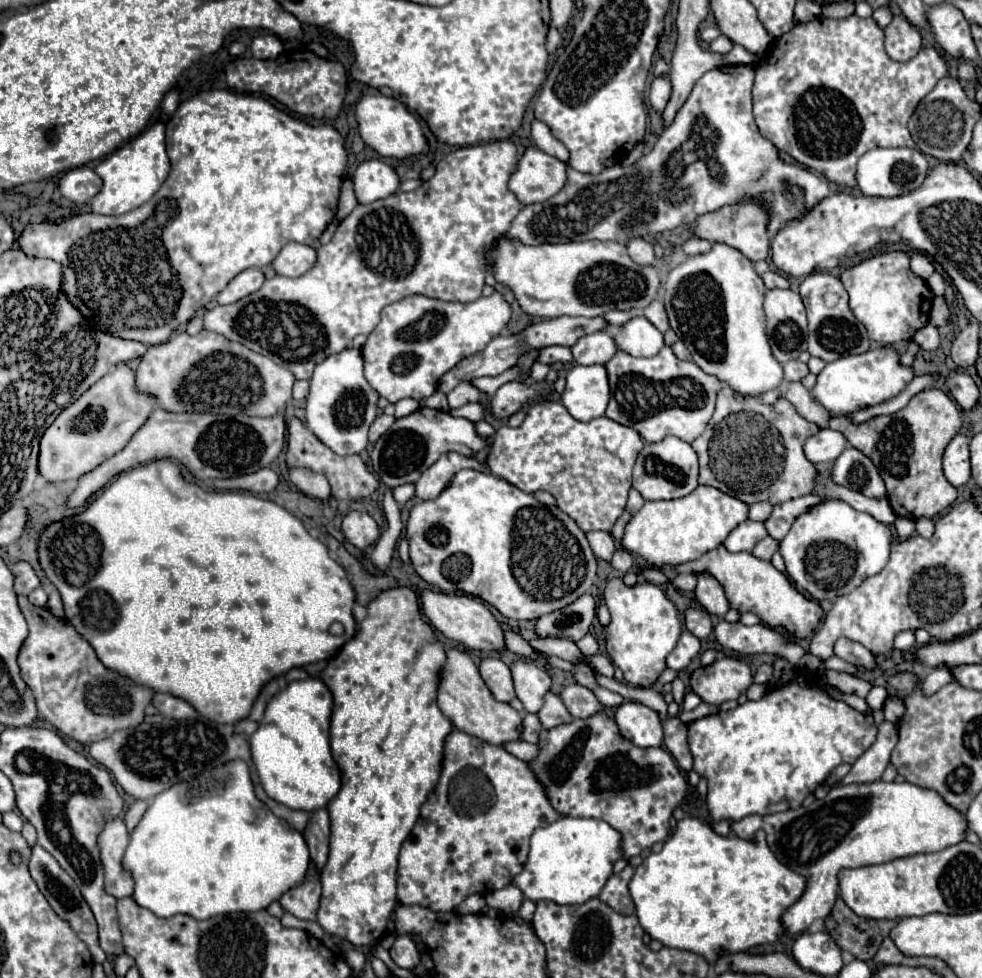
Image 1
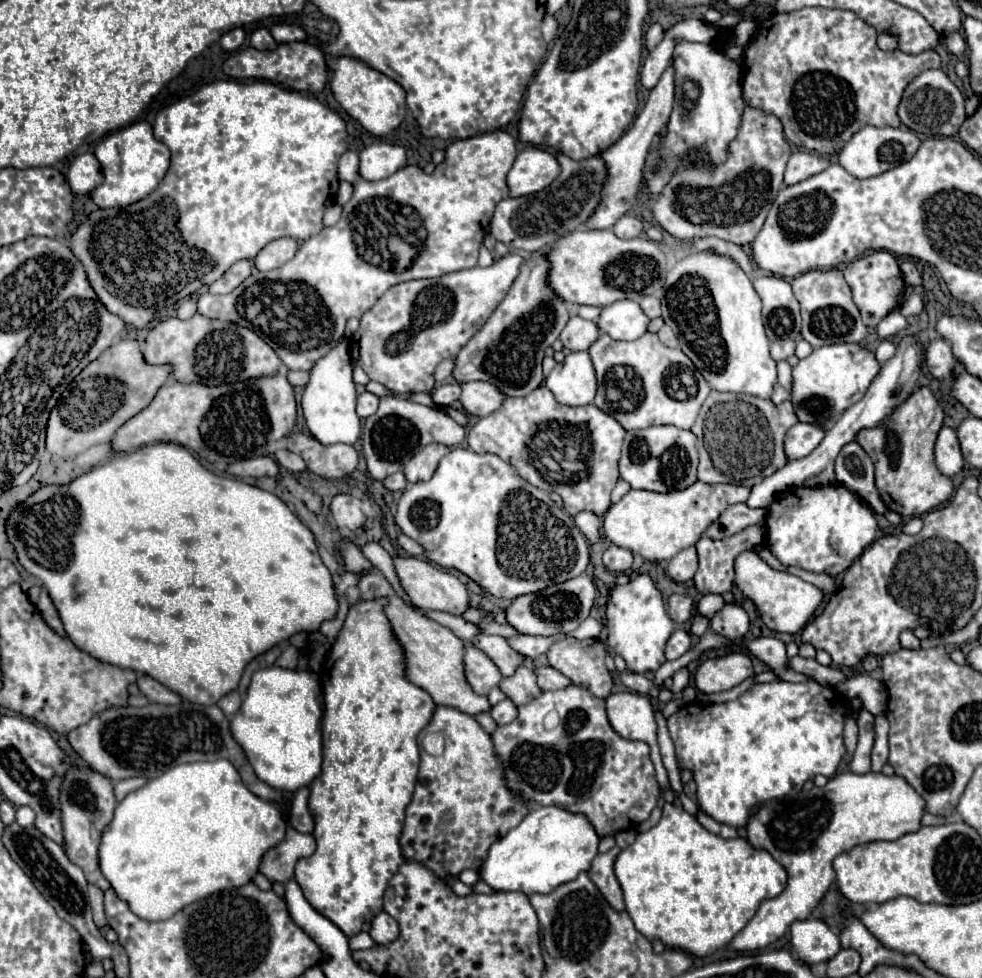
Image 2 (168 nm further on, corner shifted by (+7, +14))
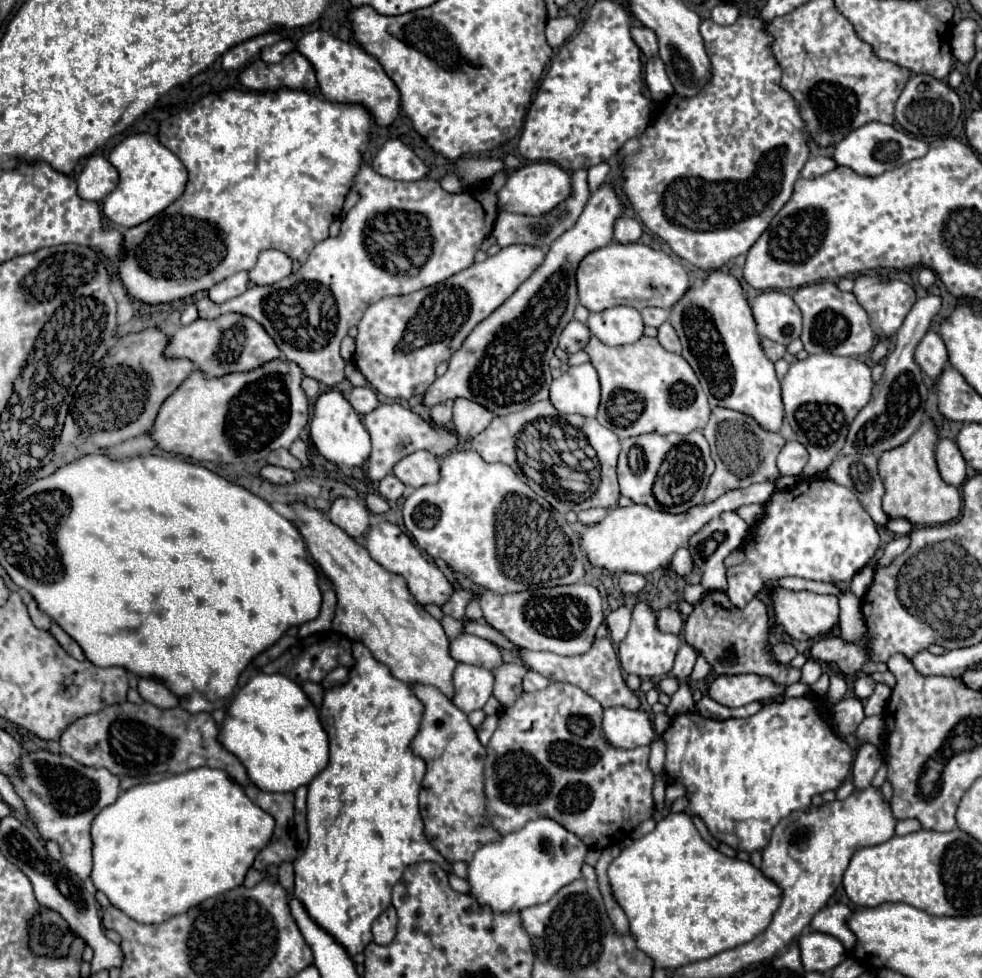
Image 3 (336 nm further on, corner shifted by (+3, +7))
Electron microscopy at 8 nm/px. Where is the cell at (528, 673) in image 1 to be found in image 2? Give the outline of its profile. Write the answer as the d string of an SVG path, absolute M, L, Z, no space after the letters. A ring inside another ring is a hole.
M478 634L468 644L474 646L474 648L478 648L478 650L482 650L498 666L498 670L502 672L502 676L510 676L522 664L522 660L524 660L518 652L514 652L508 646L506 638L502 638L502 636Z

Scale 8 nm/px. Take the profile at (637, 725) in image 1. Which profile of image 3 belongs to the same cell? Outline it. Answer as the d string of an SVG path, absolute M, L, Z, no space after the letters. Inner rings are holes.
M610 707L604 711L602 737L614 747L640 747L650 745L656 737L650 715L644 709Z

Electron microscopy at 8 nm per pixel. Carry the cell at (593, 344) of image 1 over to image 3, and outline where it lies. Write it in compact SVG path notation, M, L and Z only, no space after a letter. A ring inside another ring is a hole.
M570 321L566 325L566 329L562 331L562 335L560 335L560 347L566 353L576 353L576 351L586 347L588 339L590 339L588 327L584 323L580 323L580 321Z

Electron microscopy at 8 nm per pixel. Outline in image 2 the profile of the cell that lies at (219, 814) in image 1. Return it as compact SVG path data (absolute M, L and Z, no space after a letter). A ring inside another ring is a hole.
M220 758L216 762L192 762L192 764L180 764L174 768L168 768L162 776L148 780L142 788L126 794L126 798L122 802L116 804L114 808L114 816L112 822L102 830L102 842L98 848L98 860L100 860L100 870L104 874L104 878L110 882L112 890L116 892L116 896L120 900L124 900L128 904L128 908L140 916L142 920L168 920L172 918L180 908L210 896L214 892L220 892L224 888L238 888L240 884L248 884L254 874L258 872L260 866L260 856L264 856L264 852L268 848L272 848L272 844L278 844L280 840L284 840L284 818L282 812L276 804L258 798L256 794L252 794L244 782L240 780L240 774L236 772L236 768L232 766L230 760Z

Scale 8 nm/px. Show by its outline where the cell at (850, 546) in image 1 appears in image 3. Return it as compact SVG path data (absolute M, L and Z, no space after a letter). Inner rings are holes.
M814 479L808 493L798 495L798 491L794 491L794 497L790 497L790 489L786 489L772 495L772 499L766 505L764 517L760 519L760 523L756 523L756 533L752 533L748 543L742 545L742 549L746 551L746 563L740 567L730 567L726 573L728 575L726 595L734 607L744 607L748 601L752 601L752 597L758 591L774 587L776 581L786 575L846 585L864 565L870 563L878 547L880 535L876 523L870 519L864 507L860 507L856 495L846 487L832 483L830 479Z

